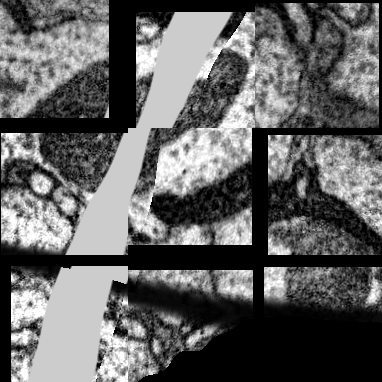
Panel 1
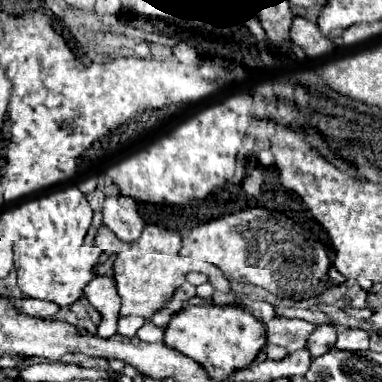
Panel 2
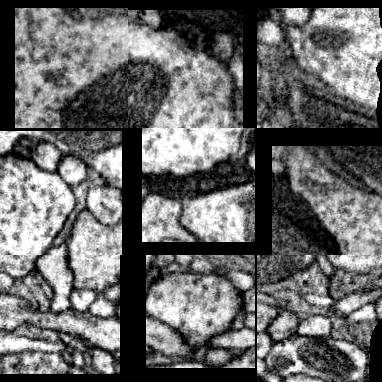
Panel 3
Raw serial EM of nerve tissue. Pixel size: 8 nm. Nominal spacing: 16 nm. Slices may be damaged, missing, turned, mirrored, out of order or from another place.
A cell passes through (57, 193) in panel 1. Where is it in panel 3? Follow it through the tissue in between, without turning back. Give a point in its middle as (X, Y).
(72, 170)

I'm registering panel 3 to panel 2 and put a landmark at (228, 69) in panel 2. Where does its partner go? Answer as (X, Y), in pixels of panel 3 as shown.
(190, 29)

